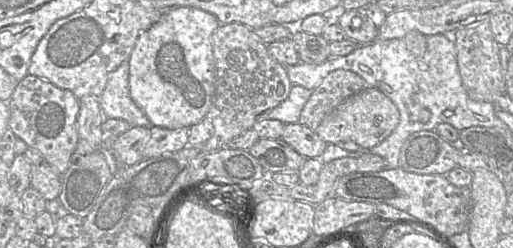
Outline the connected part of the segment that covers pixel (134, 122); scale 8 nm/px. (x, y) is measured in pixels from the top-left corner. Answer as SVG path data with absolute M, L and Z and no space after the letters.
M128 59L109 74L99 99L105 118L123 119L132 126L151 126L146 114L131 97Z

